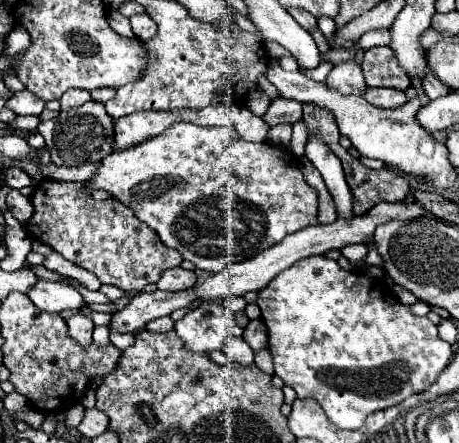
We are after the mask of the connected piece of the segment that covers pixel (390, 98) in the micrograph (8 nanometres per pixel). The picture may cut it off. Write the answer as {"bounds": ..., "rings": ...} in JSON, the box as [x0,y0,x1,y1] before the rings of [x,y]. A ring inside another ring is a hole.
{"bounds":[364,87,406,107],"rings":[[[368,87],[364,97],[368,99],[368,103],[374,103],[378,107],[400,107],[402,103],[406,103],[404,91],[398,89],[384,89],[384,87]]]}

